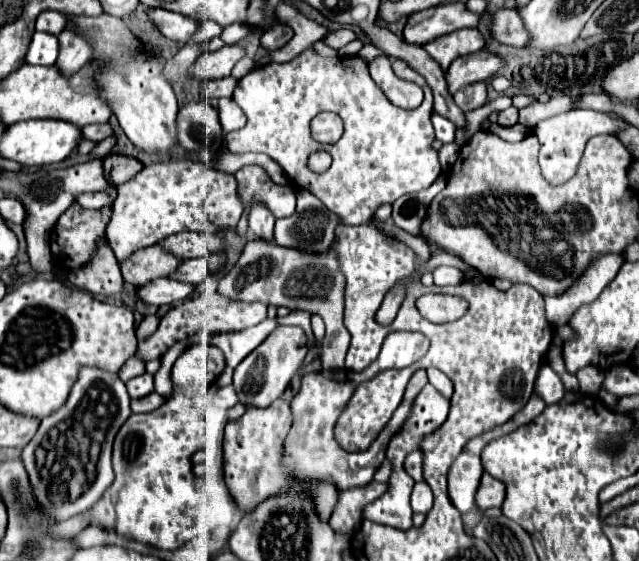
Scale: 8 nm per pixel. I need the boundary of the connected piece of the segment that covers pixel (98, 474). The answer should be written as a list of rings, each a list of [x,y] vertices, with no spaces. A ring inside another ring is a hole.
[[[81,368],[79,380],[75,382],[69,400],[65,402],[65,406],[61,410],[57,410],[55,414],[51,414],[49,418],[45,418],[37,430],[37,434],[33,436],[33,440],[23,448],[23,464],[29,472],[29,480],[33,484],[33,492],[37,496],[37,500],[41,502],[41,506],[49,512],[49,516],[55,522],[67,520],[75,514],[81,514],[85,510],[89,510],[99,498],[101,494],[111,486],[113,482],[113,468],[111,468],[111,450],[113,450],[113,440],[117,436],[117,430],[123,426],[123,422],[131,416],[131,398],[127,394],[125,384],[119,380],[117,374],[109,374],[97,368]],[[105,392],[105,398],[103,398]],[[63,428],[63,434],[83,434],[87,438],[87,444],[91,446],[89,450],[95,452],[97,456],[91,456],[91,462],[95,460],[95,478],[91,478],[91,484],[85,492],[81,492],[77,498],[67,498],[67,500],[59,500],[59,498],[51,498],[51,488],[45,484],[45,480],[41,478],[39,470],[37,470],[37,462],[35,462],[35,450],[43,444],[43,440],[49,436],[51,430]]]

